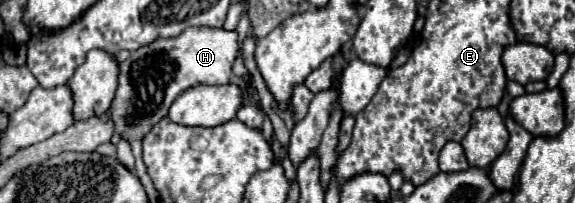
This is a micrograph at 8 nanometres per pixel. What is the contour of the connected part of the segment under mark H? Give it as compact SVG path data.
M186 27L176 39L156 39L156 43L148 43L120 63L120 83L116 97L112 101L112 121L116 125L116 131L122 135L122 139L130 141L132 153L136 157L136 163L142 165L142 139L144 135L168 115L168 109L172 101L188 87L194 87L198 83L204 85L224 85L230 81L232 75L232 65L234 59L240 53L240 41L238 41L238 31L226 31L222 27Z

